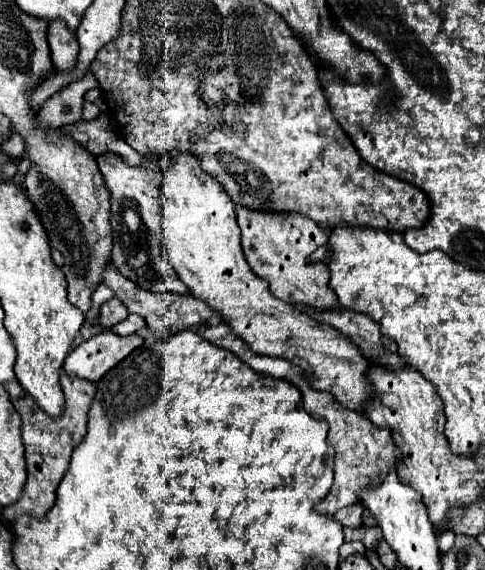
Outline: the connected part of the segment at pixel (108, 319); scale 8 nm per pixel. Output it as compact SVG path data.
M118 297L110 299L108 303L104 303L100 307L100 323L104 325L104 329L114 325L114 323L118 323L118 321L122 321L122 319L126 319L128 315L130 315L128 307Z

